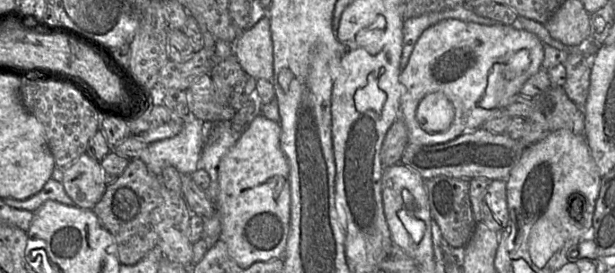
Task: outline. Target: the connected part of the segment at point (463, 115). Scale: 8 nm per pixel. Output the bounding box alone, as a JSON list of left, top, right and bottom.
[399,19,544,145]

